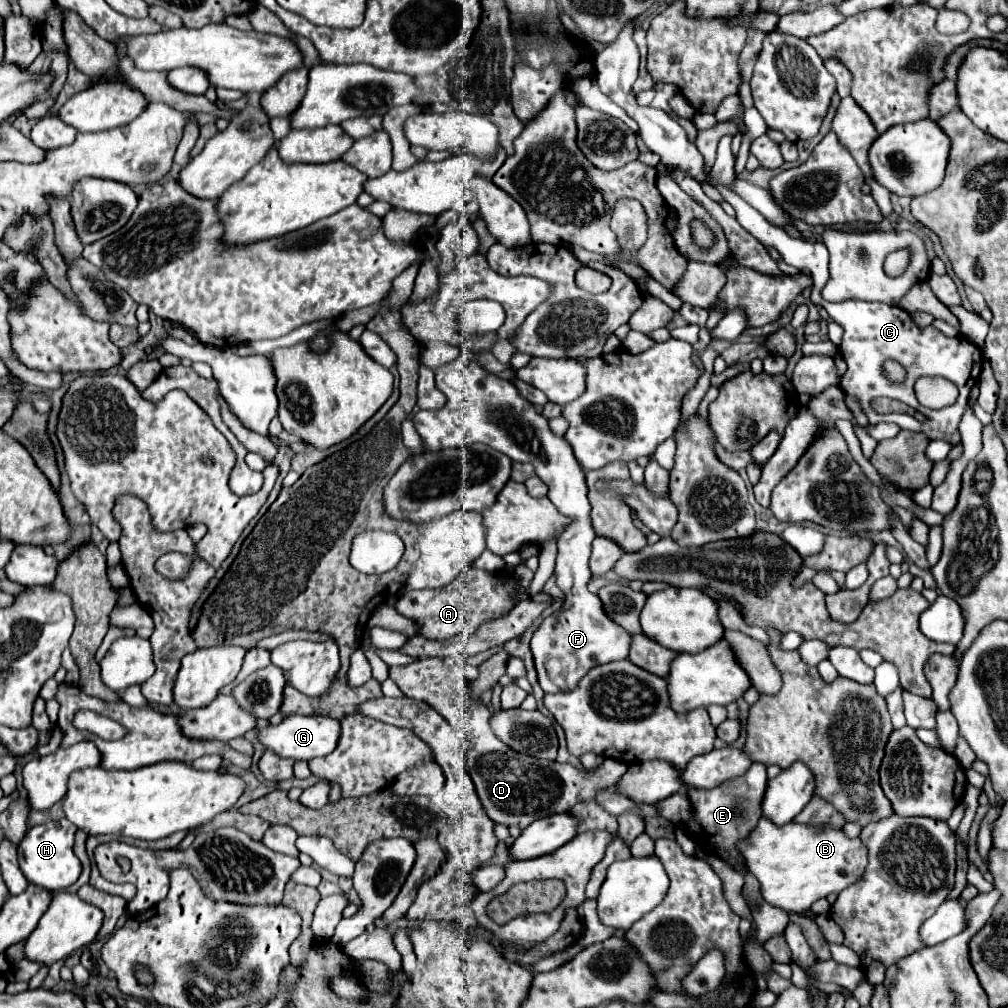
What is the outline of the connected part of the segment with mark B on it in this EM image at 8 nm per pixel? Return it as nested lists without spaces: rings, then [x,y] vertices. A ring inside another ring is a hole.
[[[760,819],[752,835],[740,843],[740,853],[760,881],[764,899],[788,913],[804,913],[814,901],[854,885],[868,863],[866,845],[858,837],[846,837],[842,829],[802,823],[776,825],[770,819]]]

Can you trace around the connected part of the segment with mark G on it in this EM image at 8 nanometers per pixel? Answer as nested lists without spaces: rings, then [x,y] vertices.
[[[290,715],[288,719],[284,719],[278,725],[270,725],[270,727],[262,727],[258,729],[258,741],[274,751],[280,757],[290,757],[290,759],[314,759],[314,757],[324,757],[330,751],[334,751],[334,747],[338,745],[338,737],[340,737],[340,721],[332,719],[332,717],[304,717],[304,715]]]

